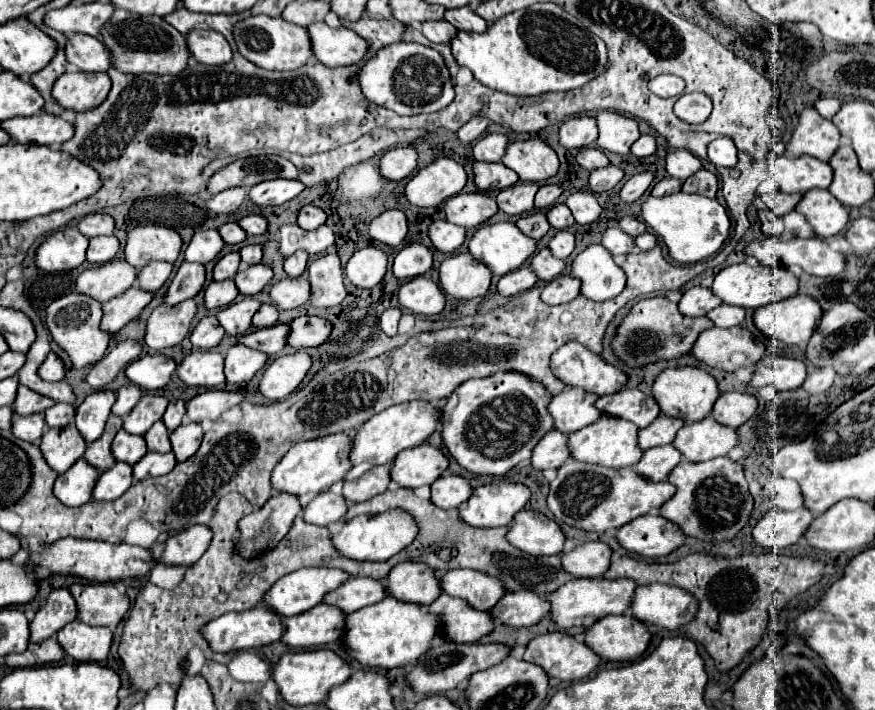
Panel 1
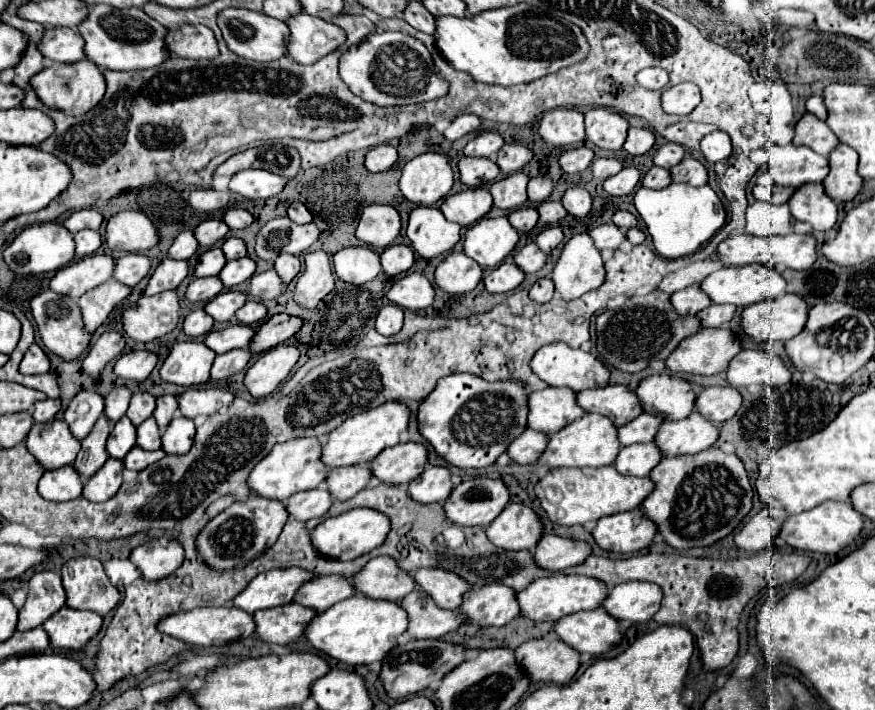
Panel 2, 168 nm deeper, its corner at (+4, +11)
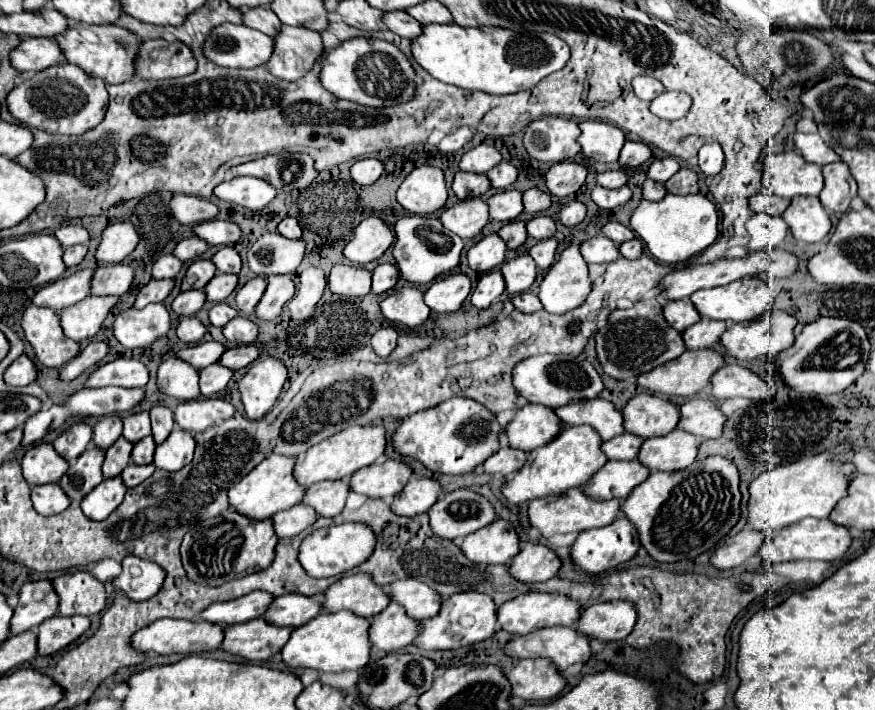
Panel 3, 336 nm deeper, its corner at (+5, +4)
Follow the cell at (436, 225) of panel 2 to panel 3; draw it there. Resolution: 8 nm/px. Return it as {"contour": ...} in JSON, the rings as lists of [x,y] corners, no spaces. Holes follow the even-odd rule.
{"contour":[[[406,216],[400,218],[394,226],[396,230],[396,242],[394,242],[394,258],[400,268],[402,278],[414,282],[414,284],[428,284],[440,274],[446,274],[454,266],[458,266],[460,252],[464,248],[464,242],[460,236],[450,232],[442,226],[438,218],[432,216]]]}

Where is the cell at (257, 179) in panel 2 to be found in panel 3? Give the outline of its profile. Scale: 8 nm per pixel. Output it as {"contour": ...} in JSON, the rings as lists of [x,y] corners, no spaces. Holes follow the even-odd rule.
{"contour":[[[240,176],[218,184],[214,194],[224,202],[232,202],[248,210],[262,210],[276,198],[276,188],[272,188],[266,180]]]}

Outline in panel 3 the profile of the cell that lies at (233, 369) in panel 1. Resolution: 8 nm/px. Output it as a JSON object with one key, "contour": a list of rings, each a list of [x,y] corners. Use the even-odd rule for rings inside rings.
{"contour":[[[210,364],[208,368],[200,370],[200,392],[202,396],[212,396],[214,392],[222,392],[226,384],[230,382],[234,370],[222,366],[222,364]]]}

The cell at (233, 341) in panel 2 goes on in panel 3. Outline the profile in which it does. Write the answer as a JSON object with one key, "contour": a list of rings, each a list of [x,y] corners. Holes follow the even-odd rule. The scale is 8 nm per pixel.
{"contour":[[[200,342],[196,346],[188,346],[184,350],[178,352],[178,358],[186,360],[188,364],[192,364],[196,370],[206,368],[208,364],[214,364],[220,360],[220,356],[224,354],[224,346],[220,342]]]}

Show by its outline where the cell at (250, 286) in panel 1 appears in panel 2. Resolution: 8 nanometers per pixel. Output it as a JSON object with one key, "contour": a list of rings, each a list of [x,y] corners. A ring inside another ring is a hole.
{"contour":[[[243,257],[237,261],[227,261],[219,273],[219,279],[227,289],[231,289],[231,287],[247,281],[253,273],[255,273],[255,261],[251,261],[249,257]]]}

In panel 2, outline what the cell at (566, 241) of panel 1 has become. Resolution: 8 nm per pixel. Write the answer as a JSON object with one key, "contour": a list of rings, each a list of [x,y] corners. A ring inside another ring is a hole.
{"contour":[[[549,227],[549,229],[541,231],[541,233],[537,235],[537,239],[535,239],[537,247],[539,247],[543,253],[547,253],[547,255],[549,255],[561,241],[563,241],[563,231],[561,231],[561,227]]]}

